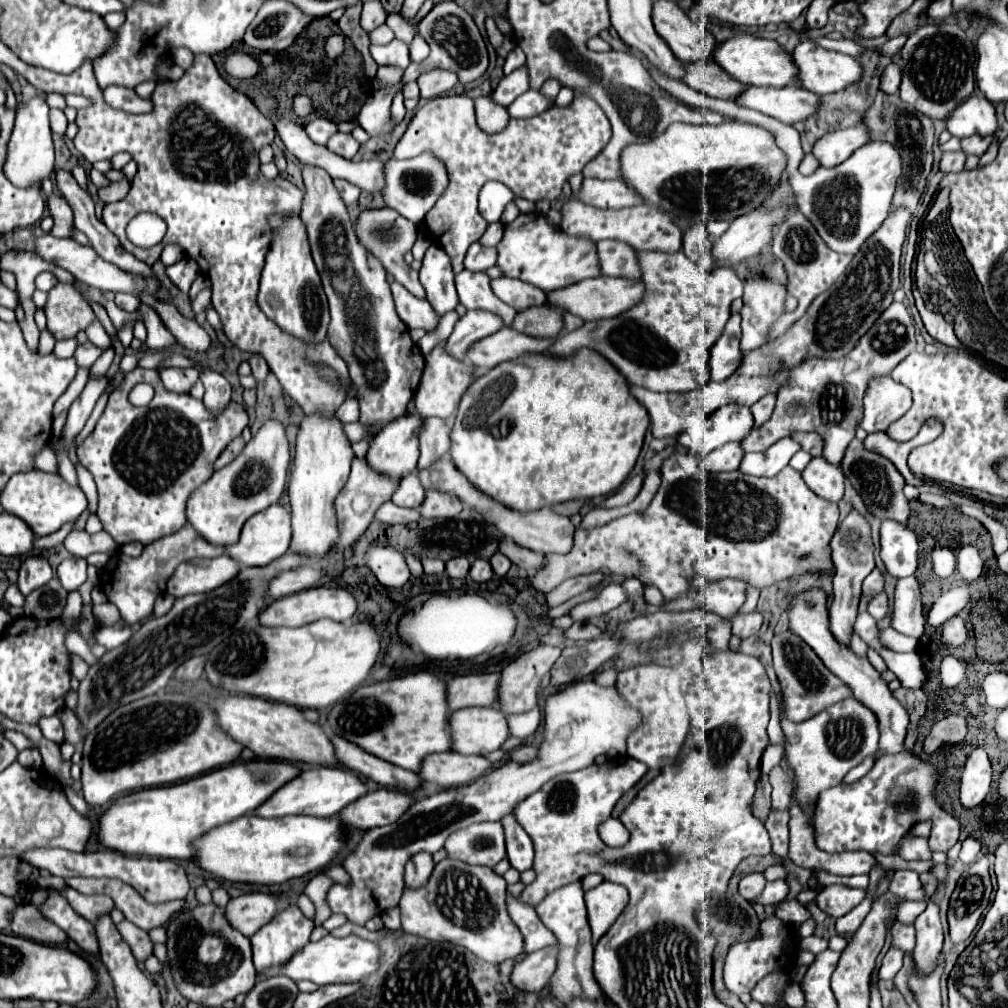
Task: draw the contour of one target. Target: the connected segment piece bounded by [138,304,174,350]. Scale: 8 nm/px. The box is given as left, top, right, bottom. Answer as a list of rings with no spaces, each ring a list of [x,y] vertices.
[[[144,304],[138,306],[138,312],[142,314],[142,322],[146,324],[146,330],[148,330],[146,346],[152,348],[152,350],[170,348],[174,344],[174,336],[164,326],[164,322],[160,320],[160,316],[154,310],[150,310],[150,306],[144,306]]]

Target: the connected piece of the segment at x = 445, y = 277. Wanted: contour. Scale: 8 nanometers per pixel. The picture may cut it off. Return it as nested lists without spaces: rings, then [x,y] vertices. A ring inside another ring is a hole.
[[[432,244],[428,248],[420,268],[420,284],[426,290],[426,300],[440,316],[456,308],[458,294],[454,286],[452,262],[440,244]]]

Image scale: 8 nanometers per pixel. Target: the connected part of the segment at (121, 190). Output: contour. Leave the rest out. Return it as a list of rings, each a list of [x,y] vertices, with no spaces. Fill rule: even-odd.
[[[128,180],[112,182],[108,188],[100,190],[100,200],[102,202],[118,202],[128,194],[128,190],[130,190],[130,182]]]

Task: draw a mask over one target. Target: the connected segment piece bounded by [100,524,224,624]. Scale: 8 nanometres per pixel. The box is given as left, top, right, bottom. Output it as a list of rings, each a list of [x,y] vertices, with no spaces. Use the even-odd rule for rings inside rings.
[[[186,524],[178,532],[164,536],[148,546],[144,546],[144,552],[138,558],[126,556],[126,554],[116,554],[108,560],[108,564],[100,570],[100,586],[106,594],[106,598],[118,606],[122,618],[128,624],[136,624],[146,620],[152,614],[154,602],[160,594],[158,584],[166,584],[168,578],[174,574],[176,566],[194,558],[216,558],[224,552],[222,546],[206,542],[202,536],[196,534],[192,524]]]

